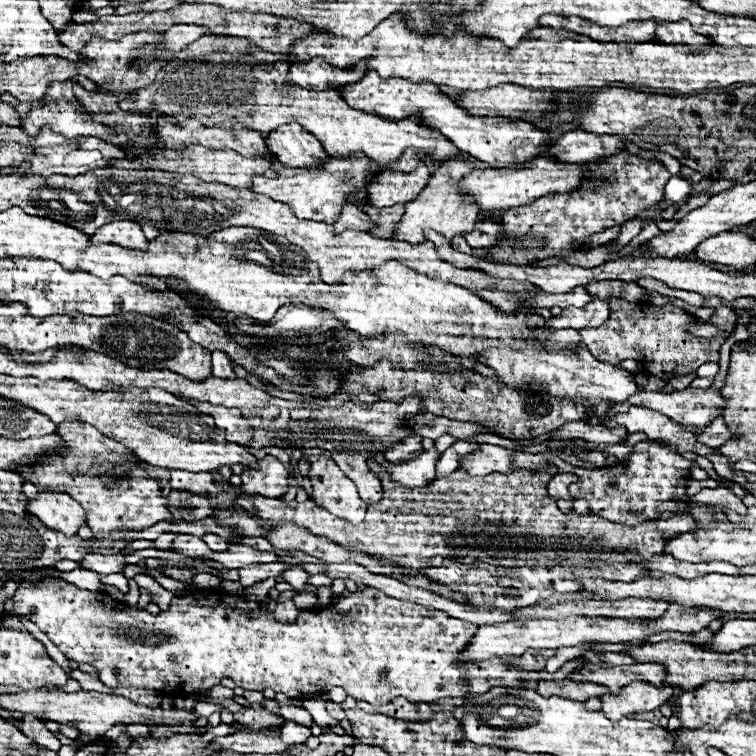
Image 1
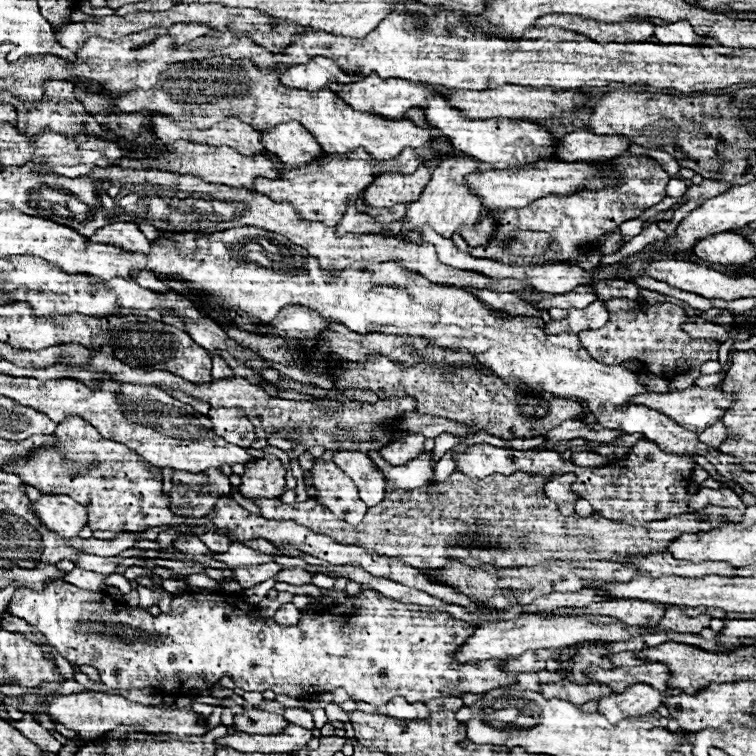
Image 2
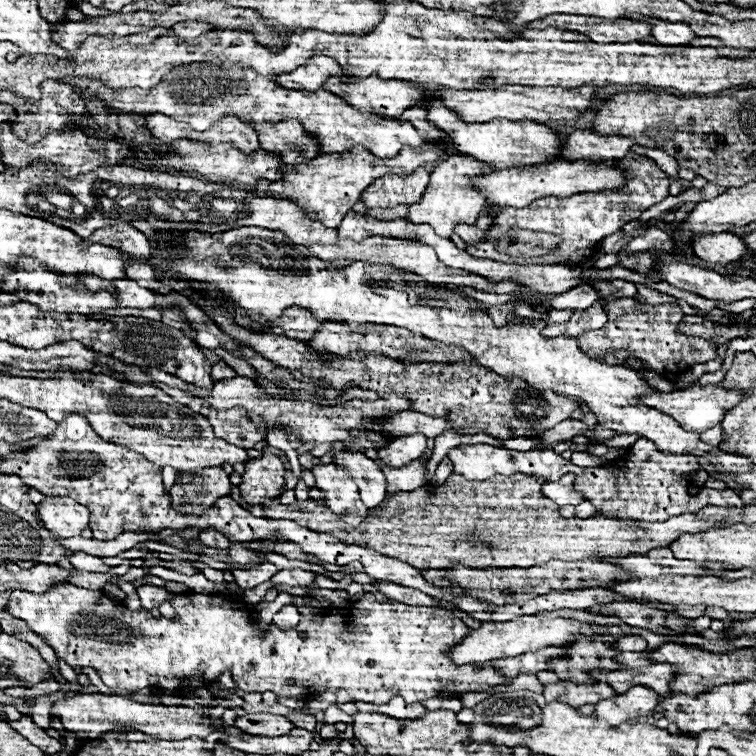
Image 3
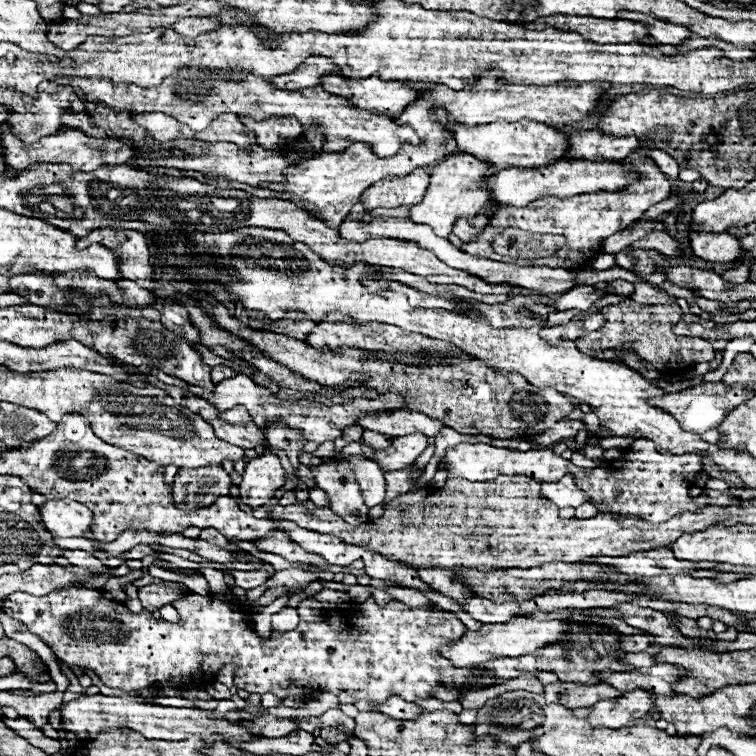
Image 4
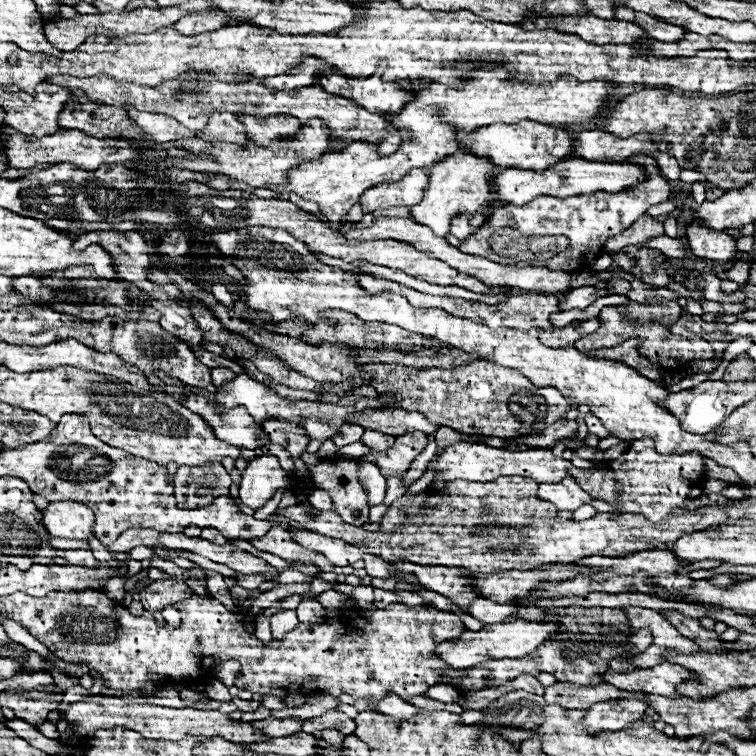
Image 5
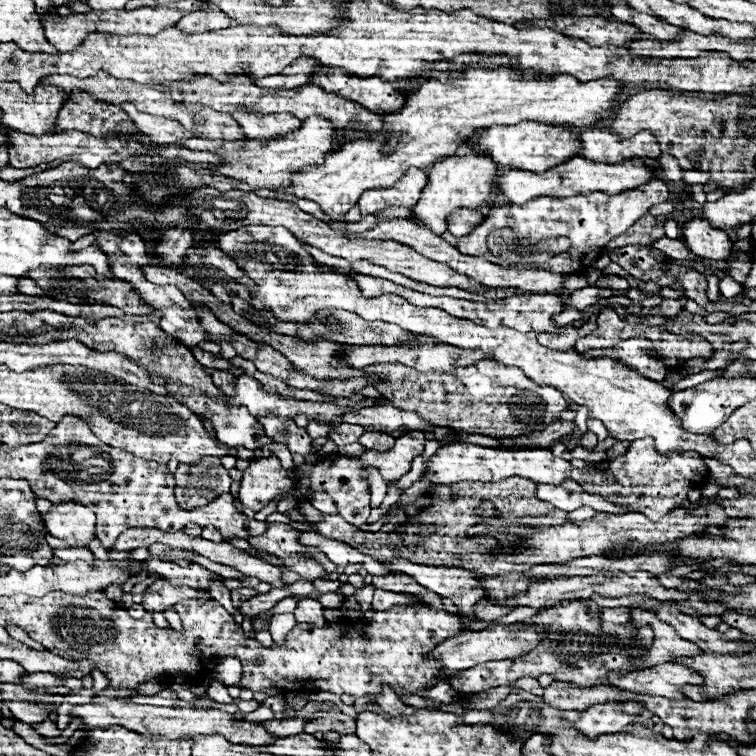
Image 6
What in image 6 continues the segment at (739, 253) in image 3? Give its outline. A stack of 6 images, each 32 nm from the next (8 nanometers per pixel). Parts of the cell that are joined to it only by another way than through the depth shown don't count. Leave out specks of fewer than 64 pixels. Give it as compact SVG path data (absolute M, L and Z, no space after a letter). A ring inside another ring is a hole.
M692 218L684 222L682 236L696 256L710 260L728 260L732 254L732 242L726 232L714 228L704 218Z

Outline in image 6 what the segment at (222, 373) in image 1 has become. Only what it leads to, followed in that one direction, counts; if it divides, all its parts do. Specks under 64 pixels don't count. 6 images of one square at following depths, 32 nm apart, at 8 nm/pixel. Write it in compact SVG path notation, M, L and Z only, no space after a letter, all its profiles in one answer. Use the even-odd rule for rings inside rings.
M216 370L216 372L212 374L212 380L224 394L229 396L233 396L235 394L234 384L236 382L236 378L234 378L232 374L228 374L228 372L224 372L224 370Z

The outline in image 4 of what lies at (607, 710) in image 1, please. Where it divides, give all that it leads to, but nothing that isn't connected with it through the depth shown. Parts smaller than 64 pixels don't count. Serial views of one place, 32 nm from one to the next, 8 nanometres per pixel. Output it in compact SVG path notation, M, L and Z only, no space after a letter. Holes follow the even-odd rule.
M628 692L628 696L622 698L612 698L612 700L600 700L598 704L592 706L588 714L588 722L592 726L602 726L602 728L622 728L630 720L638 720L648 714L648 710L654 706L652 704L652 694L650 692Z

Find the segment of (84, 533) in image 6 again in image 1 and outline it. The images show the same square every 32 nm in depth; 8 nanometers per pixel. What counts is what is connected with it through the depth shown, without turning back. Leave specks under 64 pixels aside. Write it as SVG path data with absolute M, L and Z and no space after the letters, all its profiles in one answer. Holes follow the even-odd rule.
M40 492L36 500L32 500L28 504L28 510L44 524L48 526L50 530L56 530L56 532L62 532L64 536L76 536L78 534L78 528L82 524L86 524L86 512L84 508L72 500L68 494L62 494L62 492Z

